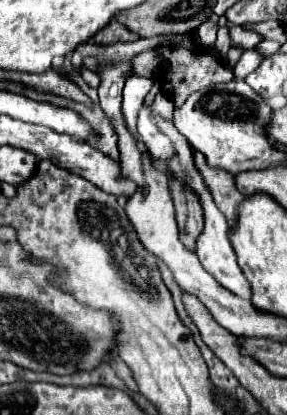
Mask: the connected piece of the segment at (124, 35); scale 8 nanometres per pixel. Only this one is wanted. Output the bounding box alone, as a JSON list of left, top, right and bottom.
[93,21,139,45]

